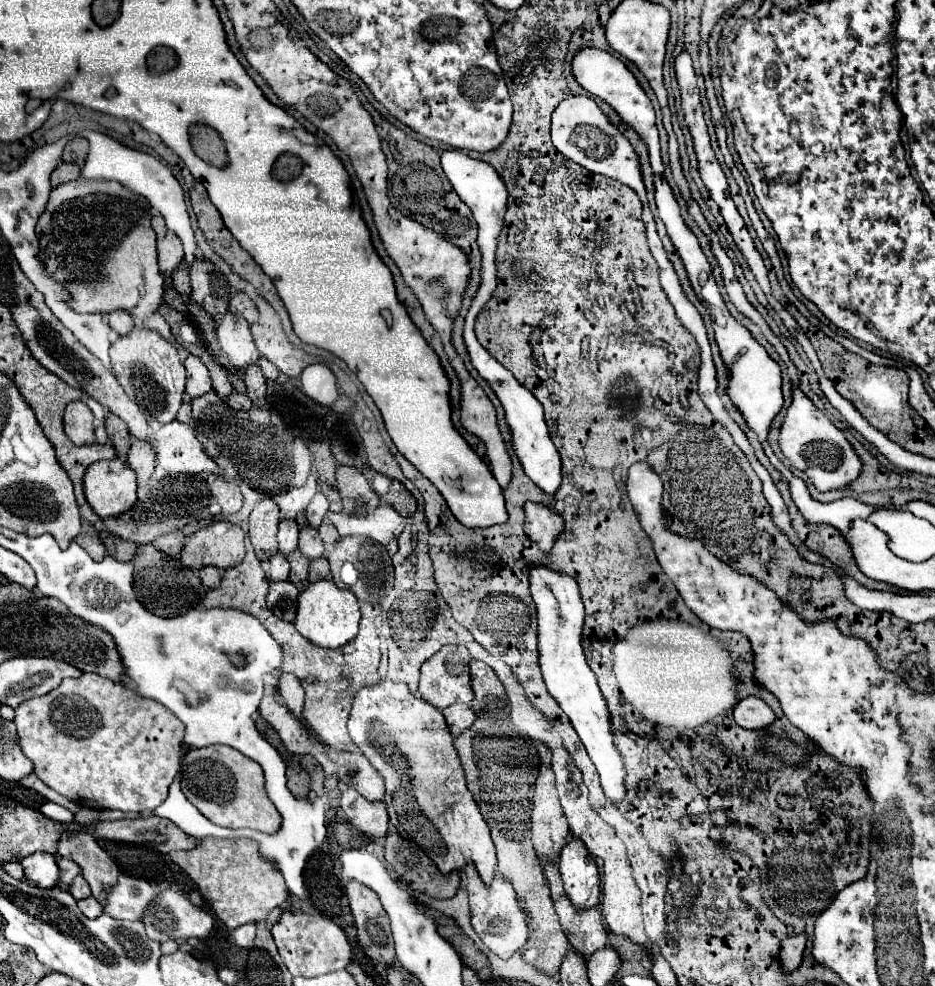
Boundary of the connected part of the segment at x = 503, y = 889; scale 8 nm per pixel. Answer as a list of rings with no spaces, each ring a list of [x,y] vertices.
[[[467,865],[467,869],[463,869],[463,873],[467,877],[471,925],[473,925],[475,933],[481,937],[481,941],[487,945],[487,949],[491,953],[495,953],[501,959],[509,959],[527,941],[527,923],[525,923],[523,911],[519,909],[519,903],[515,899],[515,891],[511,889],[511,883],[503,881],[503,877],[495,875],[493,883],[489,887],[485,887],[483,881],[479,879],[479,875],[475,873],[473,865]]]

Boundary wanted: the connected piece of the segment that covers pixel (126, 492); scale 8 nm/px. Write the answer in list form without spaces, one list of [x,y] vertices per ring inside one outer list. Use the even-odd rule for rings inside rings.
[[[119,459],[97,461],[85,473],[85,497],[101,517],[117,517],[129,511],[137,499],[135,471]]]

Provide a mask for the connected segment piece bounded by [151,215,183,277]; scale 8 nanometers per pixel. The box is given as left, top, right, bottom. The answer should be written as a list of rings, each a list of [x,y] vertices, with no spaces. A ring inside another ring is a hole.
[[[155,215],[151,219],[151,227],[157,235],[157,255],[159,255],[159,269],[163,275],[171,277],[179,265],[183,263],[183,247],[179,237],[175,237],[165,225],[163,225],[163,217]]]

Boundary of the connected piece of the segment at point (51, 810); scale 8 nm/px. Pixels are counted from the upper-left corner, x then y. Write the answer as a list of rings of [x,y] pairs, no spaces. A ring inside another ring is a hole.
[[[51,801],[45,803],[45,815],[51,819],[73,819],[73,813],[69,809],[65,809],[57,803],[51,803]]]

